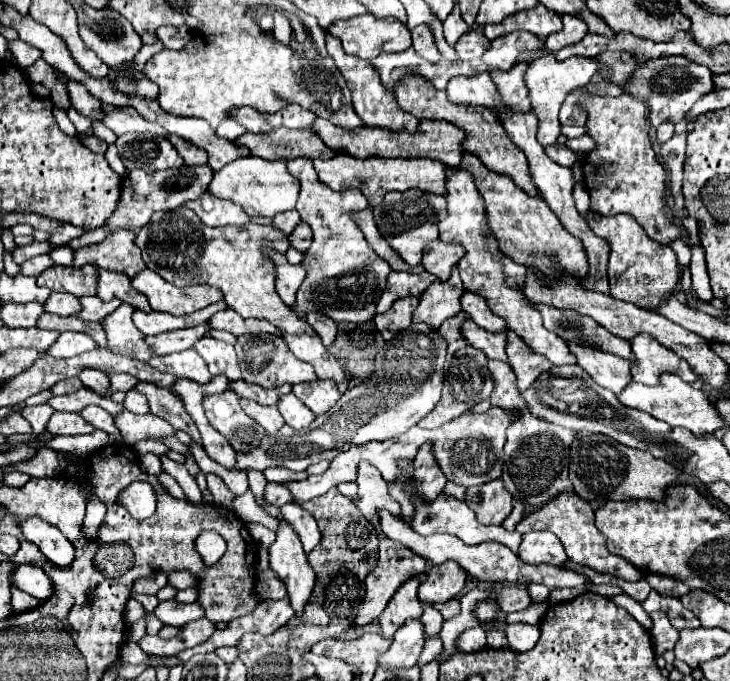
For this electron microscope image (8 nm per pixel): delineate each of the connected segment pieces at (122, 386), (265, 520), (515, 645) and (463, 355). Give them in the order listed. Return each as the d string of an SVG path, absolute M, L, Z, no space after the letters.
M112 373L112 375L110 375L110 381L112 381L112 385L110 385L108 396L114 391L130 391L130 389L134 389L134 387L140 383L140 381L136 381L134 377L122 375L122 373Z
M246 491L246 493L240 495L240 497L234 497L234 501L232 501L232 511L240 517L242 523L258 521L258 523L262 523L262 525L268 525L268 529L272 529L272 531L276 531L276 527L278 527L278 519L266 515L266 513L256 505L256 501L254 501L254 497L252 497L250 491Z
M516 625L516 627L506 629L506 637L508 637L508 643L510 643L512 651L526 653L526 651L536 647L536 643L540 639L540 631L538 631L538 627Z
M468 347L466 351L460 351L460 353L454 353L454 355L448 355L446 357L446 371L444 371L444 389L442 389L442 399L438 401L438 405L424 417L420 419L420 427L424 429L434 429L434 427L440 427L456 417L460 417L462 413L470 411L476 403L484 401L490 397L490 393L494 391L494 379L488 371L488 357L474 349L474 347Z

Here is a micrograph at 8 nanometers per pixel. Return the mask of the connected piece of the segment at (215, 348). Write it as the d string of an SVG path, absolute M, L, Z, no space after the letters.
M202 337L200 341L196 341L194 349L204 357L212 375L224 375L230 381L242 379L242 371L232 345L212 337Z

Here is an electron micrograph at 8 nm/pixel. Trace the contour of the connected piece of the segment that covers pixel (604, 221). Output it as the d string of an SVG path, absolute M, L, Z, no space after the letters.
M588 215L588 223L592 231L606 239L610 245L610 261L608 261L608 281L610 281L610 295L614 299L630 301L638 307L648 311L658 311L660 305L674 295L674 289L680 283L680 265L678 257L670 247L664 247L644 235L644 229L636 223L636 219L628 215L616 217L602 217L602 215Z

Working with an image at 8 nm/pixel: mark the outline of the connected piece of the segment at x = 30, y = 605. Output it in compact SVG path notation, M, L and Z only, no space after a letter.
M12 585L12 599L14 599L14 611L28 611L28 609L34 609L36 605L40 605L40 601L38 599L34 599L34 597L30 597L28 593L24 593L24 591L20 591L20 589L16 589L14 585Z

